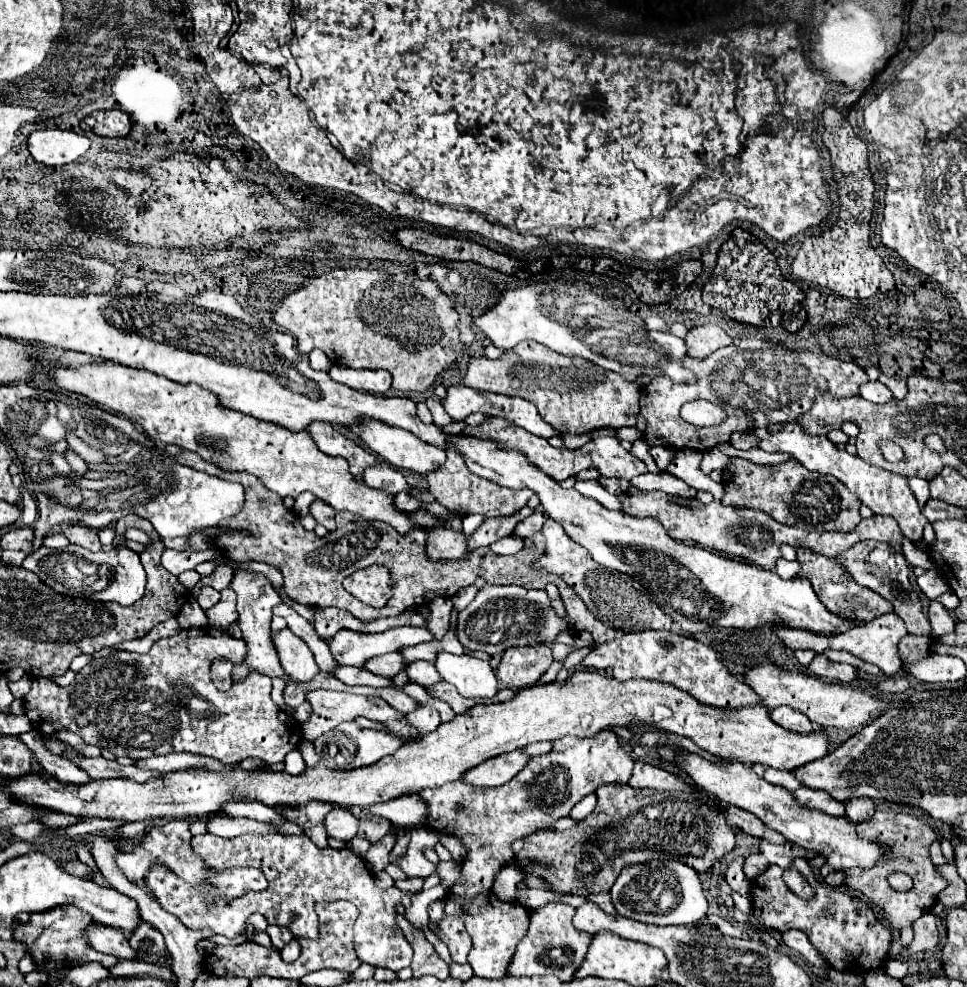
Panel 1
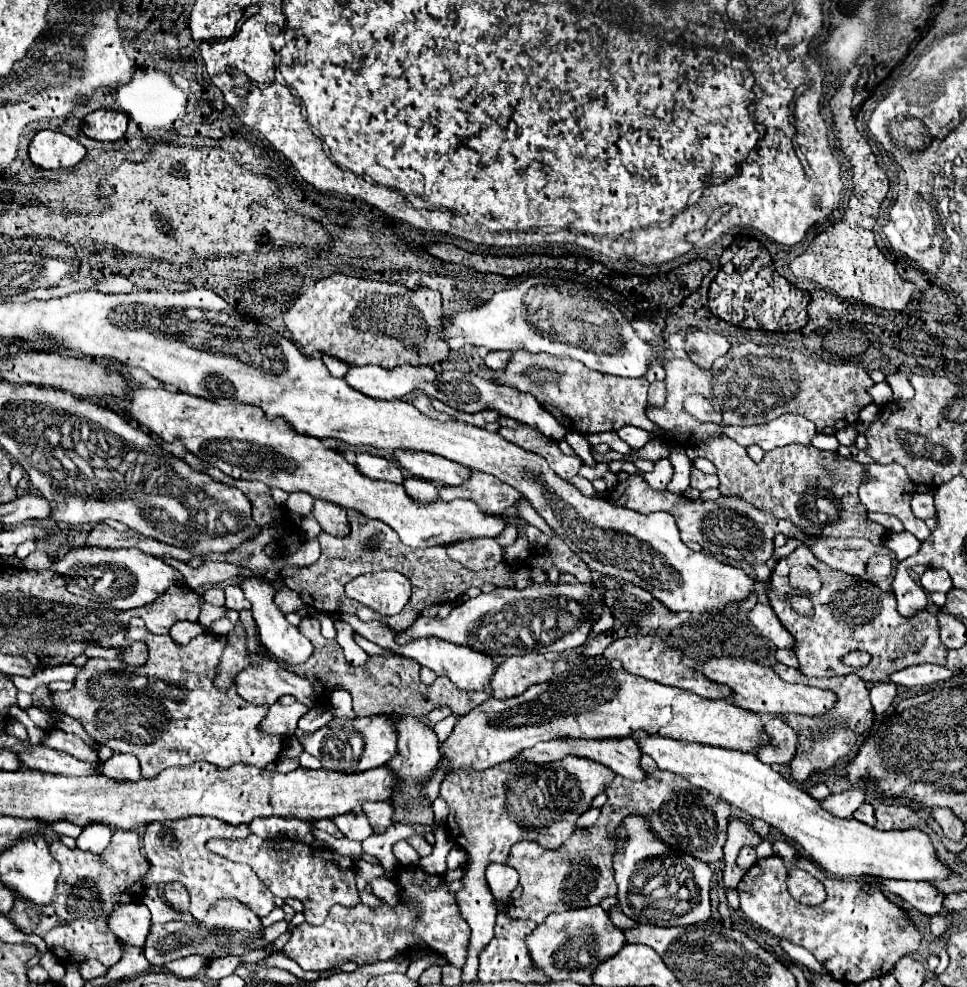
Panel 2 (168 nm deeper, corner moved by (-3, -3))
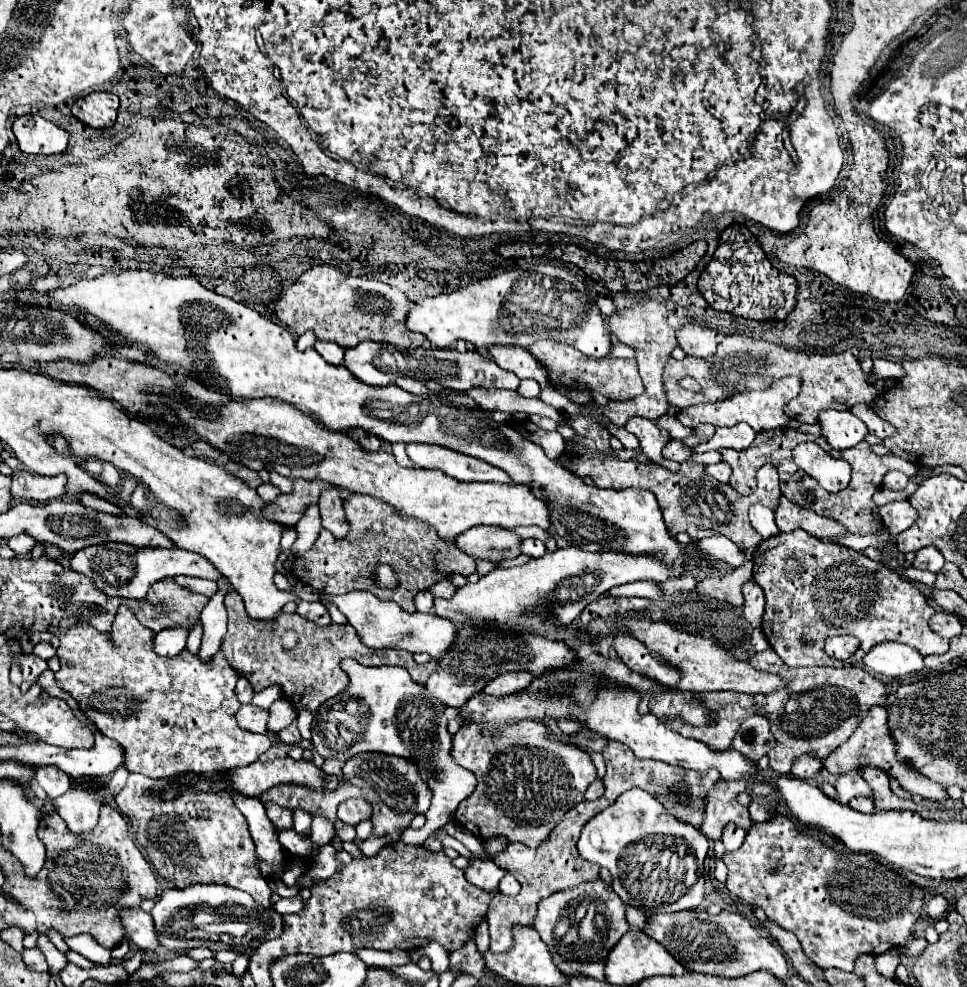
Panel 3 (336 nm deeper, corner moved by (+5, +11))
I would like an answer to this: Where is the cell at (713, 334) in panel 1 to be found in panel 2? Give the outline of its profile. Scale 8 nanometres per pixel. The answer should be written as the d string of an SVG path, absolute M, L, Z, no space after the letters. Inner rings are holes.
M697 330L697 332L689 332L687 338L685 338L685 352L689 354L691 362L697 364L697 366L703 368L703 370L709 370L711 364L713 364L719 356L725 356L725 354L727 354L727 350L729 350L729 342L727 342L721 334L717 334L717 332L701 332L701 330Z

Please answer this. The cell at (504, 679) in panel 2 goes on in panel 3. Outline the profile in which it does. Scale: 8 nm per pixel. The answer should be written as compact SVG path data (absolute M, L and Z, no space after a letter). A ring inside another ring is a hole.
M511 672L511 674L503 674L503 676L495 678L491 684L487 684L483 688L483 692L489 696L495 696L495 698L503 698L503 696L525 690L531 684L531 680L533 678L527 672Z

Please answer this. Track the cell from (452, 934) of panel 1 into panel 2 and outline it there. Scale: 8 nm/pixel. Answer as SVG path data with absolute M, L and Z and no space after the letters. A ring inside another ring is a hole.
M401 866L397 870L397 884L401 888L401 902L397 908L389 908L387 904L383 904L379 910L373 910L365 904L357 904L353 908L333 906L321 926L311 926L307 922L299 924L283 952L303 970L327 970L345 962L363 966L389 960L401 952L411 950L413 944L423 938L427 946L443 954L449 964L463 968L471 930L459 916L455 894L447 890L447 882L441 876L425 874L419 866L417 870L415 866ZM415 904L419 904L419 908L413 910L411 906Z

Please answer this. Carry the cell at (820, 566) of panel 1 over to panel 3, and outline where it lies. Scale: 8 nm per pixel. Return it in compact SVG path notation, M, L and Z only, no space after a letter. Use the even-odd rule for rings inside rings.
M793 530L763 540L757 546L753 562L753 580L765 592L761 630L771 648L791 668L859 664L867 650L881 642L901 642L913 646L923 656L945 654L949 650L949 640L929 628L929 618L935 614L935 608L927 604L927 598L895 570L869 560L857 550L817 540L805 530ZM789 558L801 562L801 572L795 578L779 576L779 570L783 570L783 564ZM839 634L859 638L861 646L855 656L837 660L825 654L825 638ZM803 638L815 640L815 646L803 646Z

